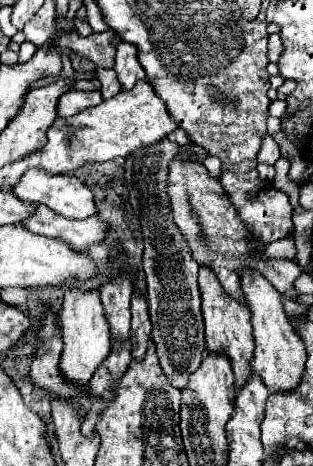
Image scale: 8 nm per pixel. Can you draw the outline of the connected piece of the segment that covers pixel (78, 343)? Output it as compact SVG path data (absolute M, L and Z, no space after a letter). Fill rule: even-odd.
M76 289L66 293L60 319L62 319L62 341L64 341L64 349L58 365L60 375L78 387L86 387L90 393L90 401L98 401L98 397L90 391L88 383L94 371L102 365L102 361L110 353L110 327L106 327L100 293L98 291L82 293Z

